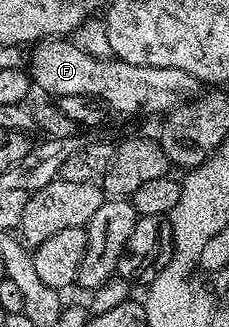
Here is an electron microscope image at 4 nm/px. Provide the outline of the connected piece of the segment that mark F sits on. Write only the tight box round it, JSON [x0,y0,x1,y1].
[27,38,202,116]

